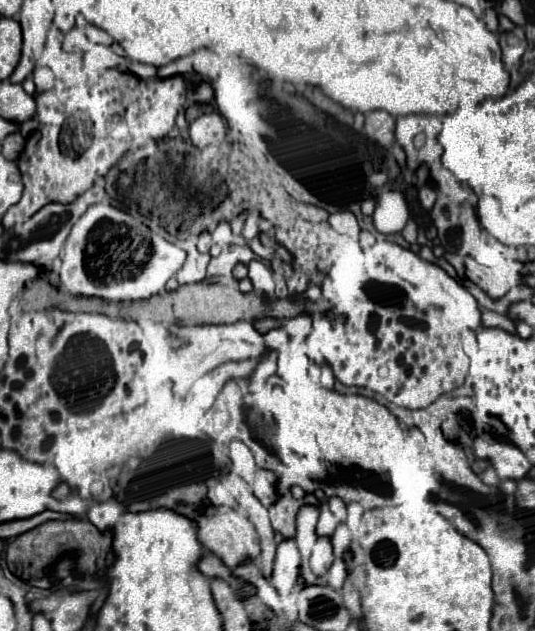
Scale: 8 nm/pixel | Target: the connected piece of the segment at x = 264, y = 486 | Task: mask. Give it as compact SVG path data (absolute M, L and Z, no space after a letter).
M257 470L253 480L253 492L263 506L269 506L277 500L275 496L275 474L269 470Z

